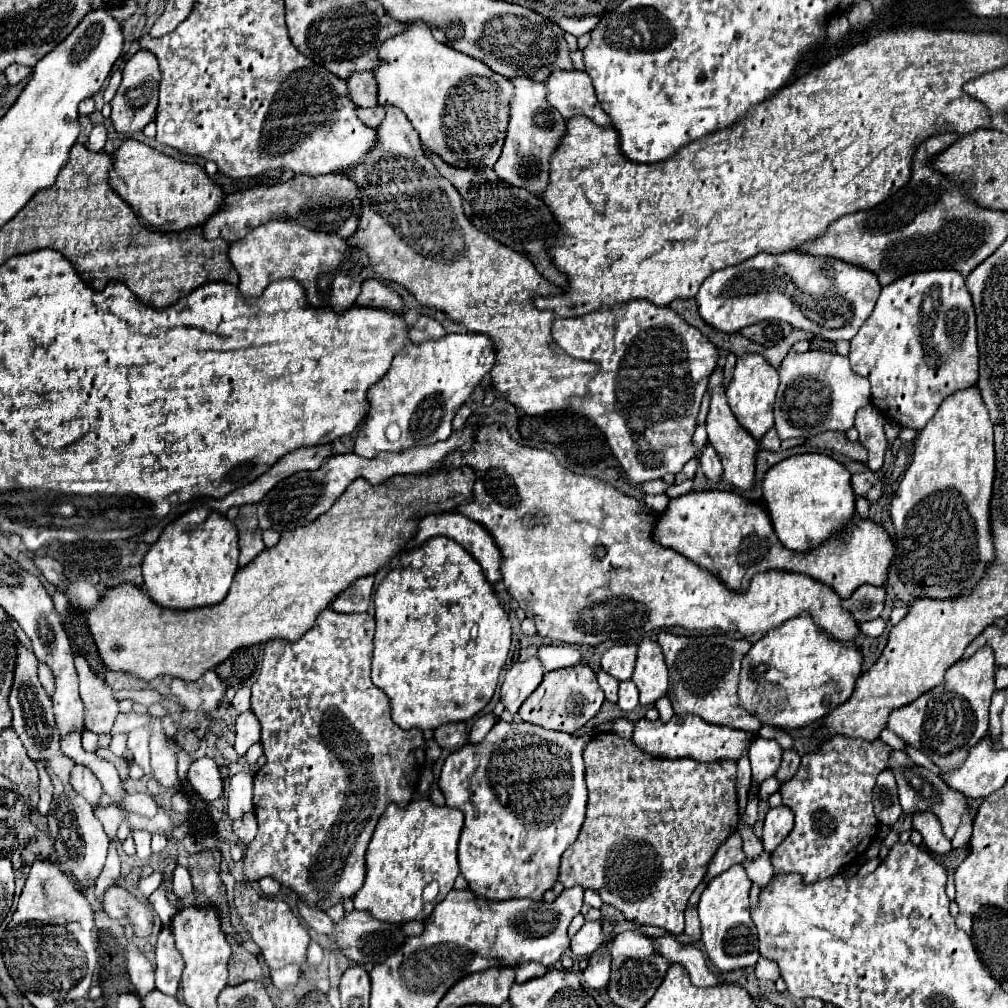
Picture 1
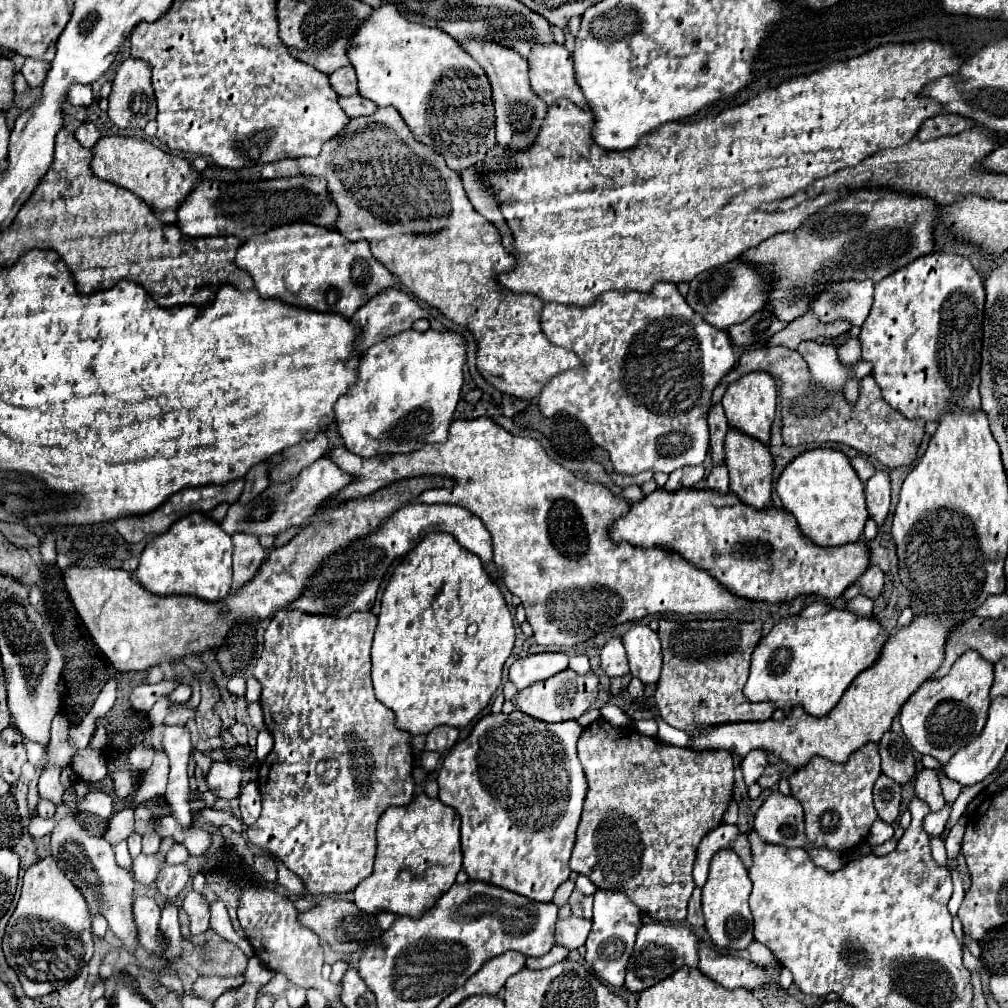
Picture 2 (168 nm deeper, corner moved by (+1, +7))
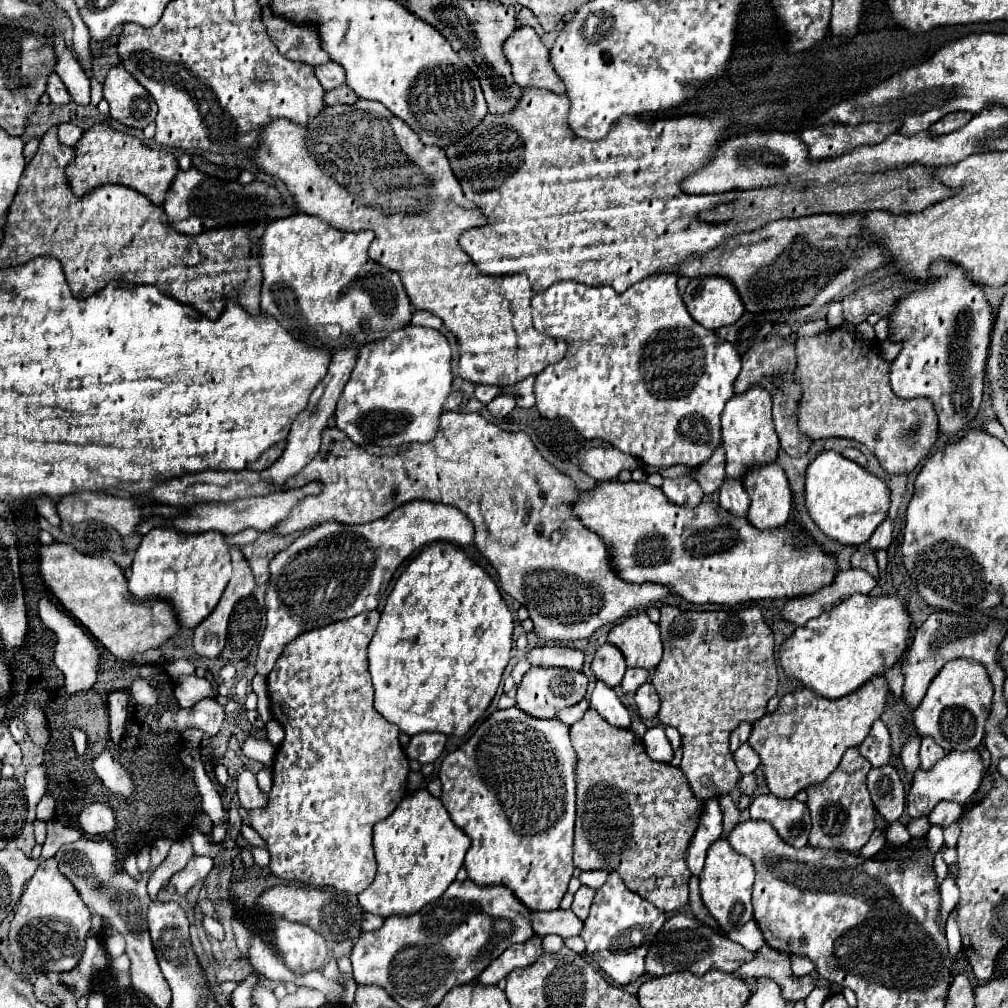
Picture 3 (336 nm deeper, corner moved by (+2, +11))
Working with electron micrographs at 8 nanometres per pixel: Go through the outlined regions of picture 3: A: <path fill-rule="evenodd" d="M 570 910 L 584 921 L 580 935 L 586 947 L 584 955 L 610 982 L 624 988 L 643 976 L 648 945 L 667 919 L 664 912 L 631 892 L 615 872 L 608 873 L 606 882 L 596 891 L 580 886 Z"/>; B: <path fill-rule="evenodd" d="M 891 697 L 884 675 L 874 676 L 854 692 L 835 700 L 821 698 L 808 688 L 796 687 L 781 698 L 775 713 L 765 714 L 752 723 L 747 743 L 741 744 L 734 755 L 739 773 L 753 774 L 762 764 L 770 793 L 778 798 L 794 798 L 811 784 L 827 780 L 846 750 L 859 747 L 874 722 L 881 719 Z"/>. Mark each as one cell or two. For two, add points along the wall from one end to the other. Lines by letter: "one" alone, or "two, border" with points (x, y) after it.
A: two, border (596, 891), (590, 904), (588, 916), (584, 921)
B: two, border (747, 743), (759, 756), (761, 763)

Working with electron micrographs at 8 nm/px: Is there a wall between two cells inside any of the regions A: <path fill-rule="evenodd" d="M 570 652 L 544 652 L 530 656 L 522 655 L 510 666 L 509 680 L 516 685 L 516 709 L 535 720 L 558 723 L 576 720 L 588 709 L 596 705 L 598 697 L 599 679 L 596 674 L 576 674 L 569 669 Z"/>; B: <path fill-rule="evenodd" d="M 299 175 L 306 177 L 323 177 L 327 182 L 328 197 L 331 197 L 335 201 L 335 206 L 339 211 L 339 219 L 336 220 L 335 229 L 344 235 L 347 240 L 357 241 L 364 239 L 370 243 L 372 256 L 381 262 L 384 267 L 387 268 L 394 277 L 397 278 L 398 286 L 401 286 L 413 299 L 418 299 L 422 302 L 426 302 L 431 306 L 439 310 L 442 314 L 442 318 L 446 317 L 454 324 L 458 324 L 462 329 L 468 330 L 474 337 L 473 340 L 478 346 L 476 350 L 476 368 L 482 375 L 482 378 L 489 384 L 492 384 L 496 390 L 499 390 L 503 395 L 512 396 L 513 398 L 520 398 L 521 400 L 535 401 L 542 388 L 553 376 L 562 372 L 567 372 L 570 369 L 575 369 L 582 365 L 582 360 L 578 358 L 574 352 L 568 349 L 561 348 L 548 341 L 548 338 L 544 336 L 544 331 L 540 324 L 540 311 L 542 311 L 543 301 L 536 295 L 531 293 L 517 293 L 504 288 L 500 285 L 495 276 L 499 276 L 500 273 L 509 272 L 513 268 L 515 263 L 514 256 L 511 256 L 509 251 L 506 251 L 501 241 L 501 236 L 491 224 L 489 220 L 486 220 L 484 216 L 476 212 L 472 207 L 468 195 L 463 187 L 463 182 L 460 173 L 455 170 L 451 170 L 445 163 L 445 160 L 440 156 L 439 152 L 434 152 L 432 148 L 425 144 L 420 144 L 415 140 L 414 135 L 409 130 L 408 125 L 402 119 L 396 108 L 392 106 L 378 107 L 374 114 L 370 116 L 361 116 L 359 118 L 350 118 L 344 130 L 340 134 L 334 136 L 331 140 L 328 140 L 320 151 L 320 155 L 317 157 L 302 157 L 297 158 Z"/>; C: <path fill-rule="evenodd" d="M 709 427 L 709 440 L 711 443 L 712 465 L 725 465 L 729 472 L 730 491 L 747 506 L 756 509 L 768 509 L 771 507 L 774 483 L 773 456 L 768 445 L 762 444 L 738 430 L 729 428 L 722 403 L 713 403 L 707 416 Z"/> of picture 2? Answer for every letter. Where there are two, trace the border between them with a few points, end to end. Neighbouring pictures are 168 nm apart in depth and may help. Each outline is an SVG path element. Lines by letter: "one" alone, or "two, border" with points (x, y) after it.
A: two, border (568, 669), (558, 671), (550, 677), (531, 683), (517, 691)
B: one
C: two, border (729, 428), (724, 436), (725, 464)

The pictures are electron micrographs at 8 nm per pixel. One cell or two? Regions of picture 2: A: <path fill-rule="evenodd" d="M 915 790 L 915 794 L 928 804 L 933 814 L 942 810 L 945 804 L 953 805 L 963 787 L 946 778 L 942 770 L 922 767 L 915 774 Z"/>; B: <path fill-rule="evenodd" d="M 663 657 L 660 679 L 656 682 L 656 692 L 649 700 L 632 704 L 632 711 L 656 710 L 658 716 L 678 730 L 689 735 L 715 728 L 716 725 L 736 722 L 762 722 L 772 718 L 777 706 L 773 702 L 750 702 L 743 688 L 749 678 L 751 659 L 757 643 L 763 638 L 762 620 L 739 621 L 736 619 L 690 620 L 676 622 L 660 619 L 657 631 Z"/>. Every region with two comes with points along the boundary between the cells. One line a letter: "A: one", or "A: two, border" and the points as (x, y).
A: two, border (939, 771), (938, 777), (941, 791), (946, 803)
B: one

